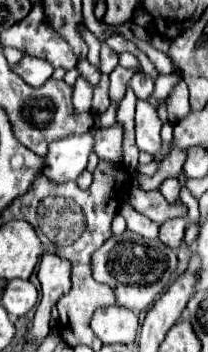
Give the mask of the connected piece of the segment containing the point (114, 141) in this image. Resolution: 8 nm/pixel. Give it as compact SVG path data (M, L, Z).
M113 123L109 129L95 129L93 139L95 139L95 153L99 155L99 159L109 159L111 163L121 165L123 161L123 155L121 155L123 125L121 123Z

